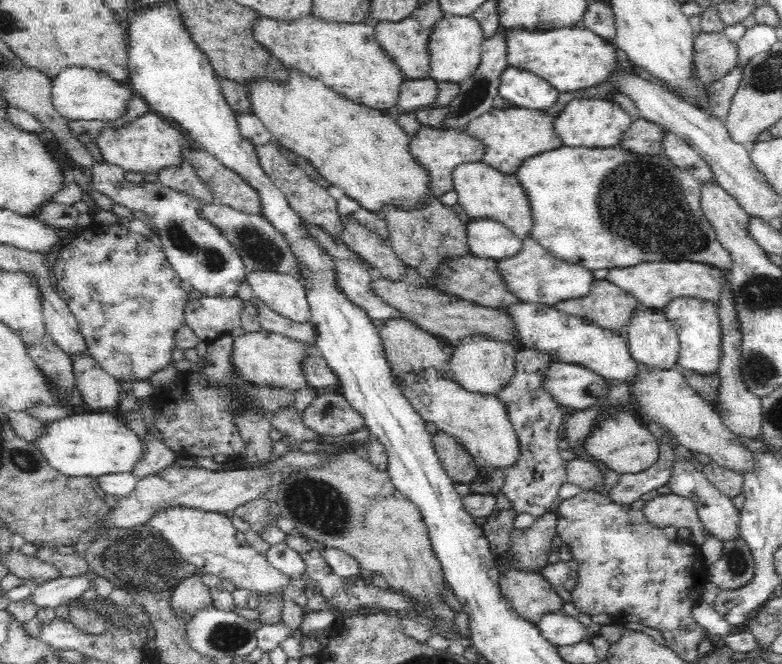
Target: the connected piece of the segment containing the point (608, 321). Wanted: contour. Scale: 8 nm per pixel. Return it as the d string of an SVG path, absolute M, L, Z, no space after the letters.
M604 279L595 280L586 298L561 302L553 307L618 336L625 333L628 321L640 304L630 294Z

